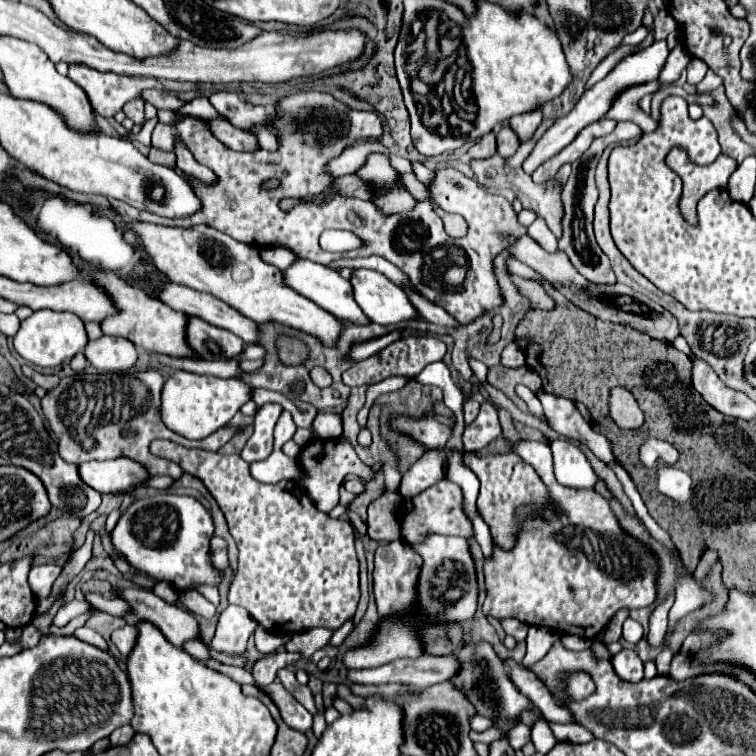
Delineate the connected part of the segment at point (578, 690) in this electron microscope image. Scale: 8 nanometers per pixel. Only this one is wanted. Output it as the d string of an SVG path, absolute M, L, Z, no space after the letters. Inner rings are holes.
M586 672L568 674L566 676L566 690L574 700L582 700L594 692L594 682Z

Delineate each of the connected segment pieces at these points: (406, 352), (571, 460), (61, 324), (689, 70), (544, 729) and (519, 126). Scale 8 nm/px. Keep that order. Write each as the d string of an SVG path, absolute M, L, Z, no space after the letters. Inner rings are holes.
M408 336L408 338L402 338L402 340L386 346L378 354L366 358L362 362L356 362L354 366L350 366L343 373L342 380L349 387L356 387L380 382L380 380L384 380L388 376L410 376L410 378L414 378L430 362L442 360L444 354L446 354L446 344L442 340L438 340L438 338L434 338L434 336Z
M556 438L550 442L550 448L554 454L554 474L560 484L572 488L594 488L598 476L586 454L576 444Z
M38 310L26 318L14 336L14 350L30 364L40 368L56 368L62 362L70 362L88 342L84 322L72 312L52 312Z
M692 58L692 60L688 62L688 66L686 66L686 74L688 74L686 82L696 86L696 84L698 84L698 82L704 78L706 70L708 70L708 66L706 66L706 64L704 64L700 58Z
M538 720L532 728L532 738L536 742L536 748L544 748L544 752L552 750L552 746L558 742L550 730L550 726L544 720Z
M538 108L536 112L524 112L520 116L512 116L510 120L510 126L514 128L514 132L518 134L520 142L526 142L532 138L534 130L540 126L542 122L542 110Z

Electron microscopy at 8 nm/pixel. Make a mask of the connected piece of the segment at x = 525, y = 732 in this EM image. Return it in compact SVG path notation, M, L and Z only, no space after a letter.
M512 726L508 732L508 742L514 750L520 750L526 742L530 742L530 730L526 726Z

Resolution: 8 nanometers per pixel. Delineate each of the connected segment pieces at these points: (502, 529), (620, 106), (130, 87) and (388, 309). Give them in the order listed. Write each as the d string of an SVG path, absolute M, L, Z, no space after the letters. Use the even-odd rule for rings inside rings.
M464 452L462 458L464 466L468 466L480 480L480 494L478 494L478 514L482 520L490 526L494 542L502 550L512 550L516 542L516 534L520 530L520 520L516 518L516 510L526 506L532 506L536 512L542 514L544 520L554 522L558 518L558 506L550 498L544 482L540 476L534 472L530 464L520 460L516 452L504 452L504 454L486 454L486 456L476 456L474 452Z
M652 80L648 84L634 84L632 88L626 88L616 96L616 102L612 102L612 108L606 112L605 117L616 121L632 121L642 128L642 132L656 130L656 120L652 120L646 112L638 108L638 100L644 94L652 94L660 88L660 80Z
M72 64L68 76L86 92L92 110L104 118L110 118L120 112L122 106L138 98L144 88L160 88L160 80L156 78L102 74L80 64Z
M352 268L350 276L354 300L362 312L376 324L398 324L418 318L408 296L384 274L366 268Z

